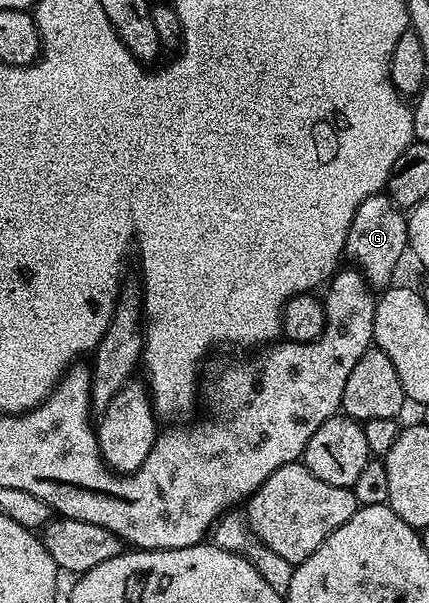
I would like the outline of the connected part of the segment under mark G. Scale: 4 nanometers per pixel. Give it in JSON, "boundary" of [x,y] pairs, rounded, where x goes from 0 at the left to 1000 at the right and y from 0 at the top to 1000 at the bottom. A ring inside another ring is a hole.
{"boundary":[[[886,318],[855,327],[848,338],[832,345],[807,393],[802,426],[818,431],[846,456],[860,474],[893,478],[914,469],[914,461],[939,421],[951,416],[951,375],[946,353],[909,325]]]}

